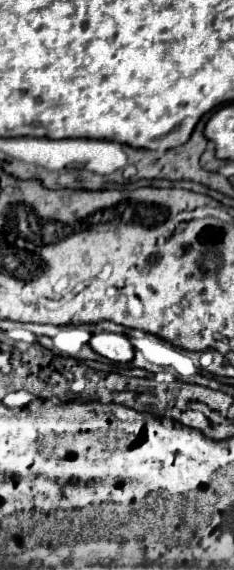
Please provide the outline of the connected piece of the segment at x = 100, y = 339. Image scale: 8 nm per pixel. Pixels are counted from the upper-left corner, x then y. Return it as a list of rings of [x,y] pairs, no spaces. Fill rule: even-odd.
[[[93,333],[89,339],[89,345],[95,353],[107,357],[109,361],[119,361],[119,363],[129,363],[133,359],[133,345],[125,335],[119,333]]]

